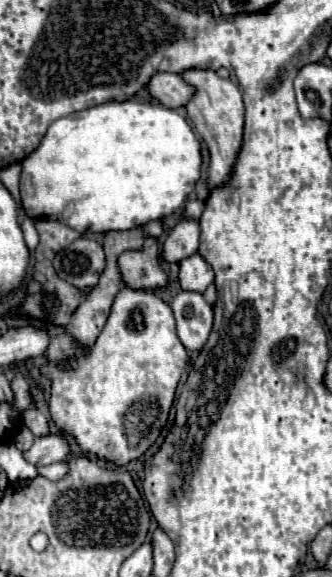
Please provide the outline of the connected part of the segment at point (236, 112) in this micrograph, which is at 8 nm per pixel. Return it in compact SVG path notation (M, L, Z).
M189 68L181 72L181 78L193 86L193 96L185 104L185 110L195 126L195 130L201 134L209 148L209 188L223 184L231 176L231 168L235 164L237 152L241 148L241 134L243 134L243 100L239 88L231 80L219 78L213 70L203 68Z

